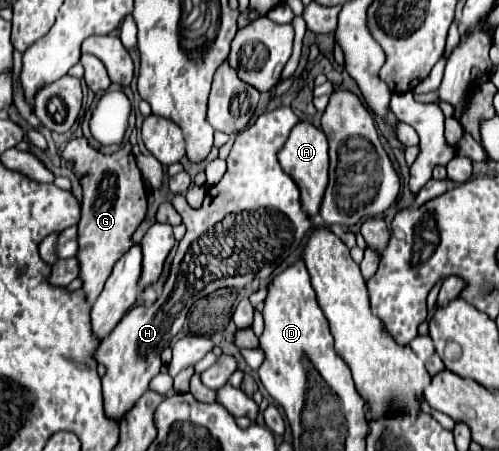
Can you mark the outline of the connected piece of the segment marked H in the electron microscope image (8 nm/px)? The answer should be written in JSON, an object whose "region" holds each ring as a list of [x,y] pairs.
{"region":[[[288,105],[262,113],[252,125],[236,135],[234,147],[226,159],[228,169],[224,177],[218,185],[208,187],[198,209],[192,209],[182,193],[172,197],[172,205],[186,225],[186,235],[178,243],[162,295],[146,309],[144,305],[134,305],[124,313],[120,323],[96,351],[96,361],[106,365],[106,375],[101,382],[108,417],[122,419],[148,389],[152,377],[160,373],[160,353],[182,329],[192,303],[222,287],[244,287],[264,267],[266,277],[270,277],[280,263],[300,249],[312,221],[304,217],[300,209],[300,191],[296,183],[278,163],[278,151],[298,123],[298,115]]]}

